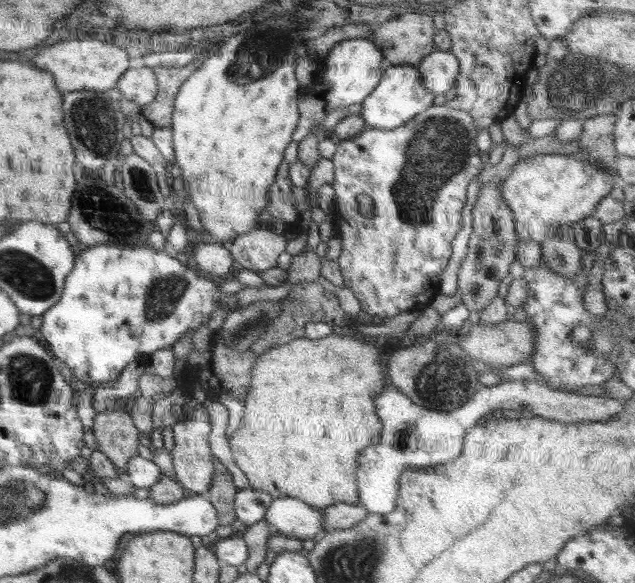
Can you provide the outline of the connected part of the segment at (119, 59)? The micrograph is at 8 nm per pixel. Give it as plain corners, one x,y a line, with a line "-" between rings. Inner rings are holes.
68,40
68,42
58,42
58,44
42,50
34,58
34,66
42,68
42,70
46,68
48,72
52,72
60,92
74,92
82,89
111,92
122,74
128,70
128,56
122,48
108,44
108,42

